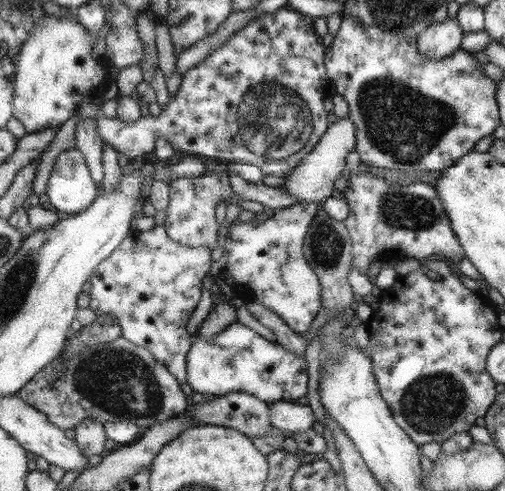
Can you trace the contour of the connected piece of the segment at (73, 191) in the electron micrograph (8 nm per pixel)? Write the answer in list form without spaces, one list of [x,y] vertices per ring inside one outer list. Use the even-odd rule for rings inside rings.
[[[68,148],[54,160],[45,187],[48,202],[56,211],[80,214],[96,201],[96,185],[80,151]]]

